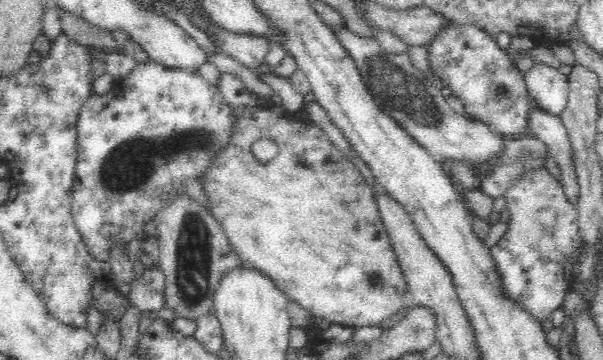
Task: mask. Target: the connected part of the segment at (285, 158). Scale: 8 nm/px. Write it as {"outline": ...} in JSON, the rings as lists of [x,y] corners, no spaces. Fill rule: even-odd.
{"outline":[[[253,103],[252,105],[230,105],[230,118],[232,118],[232,123],[230,124],[230,133],[228,134],[227,146],[223,146],[221,150],[217,150],[215,154],[213,154],[213,158],[211,158],[211,162],[208,162],[208,165],[204,168],[203,172],[198,176],[197,180],[201,183],[201,188],[203,188],[203,194],[205,194],[205,198],[207,198],[207,206],[209,206],[210,215],[218,222],[218,226],[222,230],[222,234],[226,236],[226,240],[229,243],[229,246],[232,248],[232,251],[243,261],[243,264],[246,268],[251,268],[253,270],[259,271],[261,274],[267,276],[269,279],[273,281],[275,287],[285,295],[285,298],[289,301],[295,301],[299,306],[306,308],[311,311],[313,316],[318,316],[321,318],[326,318],[330,320],[332,323],[345,325],[347,327],[356,327],[356,326],[380,326],[383,320],[387,320],[391,318],[391,316],[400,312],[406,304],[408,304],[408,296],[407,296],[407,288],[406,282],[403,276],[403,271],[400,269],[400,263],[397,260],[395,251],[393,250],[389,233],[387,233],[387,229],[385,225],[383,225],[383,217],[381,217],[381,213],[379,213],[379,203],[377,203],[377,197],[375,197],[375,191],[373,191],[373,186],[367,184],[367,182],[363,179],[361,172],[354,165],[353,162],[347,160],[345,154],[341,152],[341,150],[329,139],[329,135],[319,127],[316,123],[309,121],[309,119],[301,119],[295,115],[295,112],[285,110],[282,106],[275,106],[275,103],[267,103],[265,106],[259,106],[259,103]],[[259,138],[271,138],[275,141],[275,144],[279,147],[279,151],[277,155],[271,162],[261,163],[257,158],[255,158],[255,154],[253,154],[253,144],[259,140]]]}

